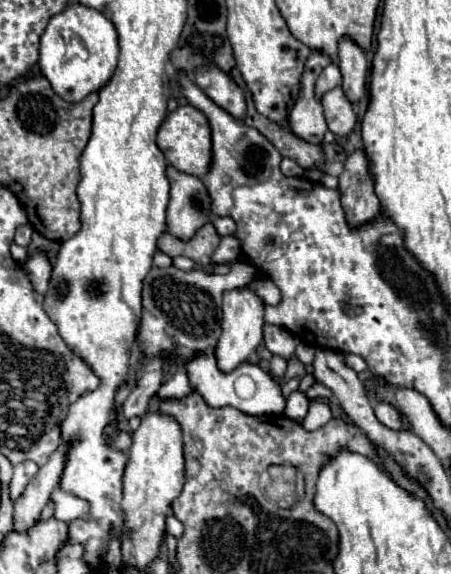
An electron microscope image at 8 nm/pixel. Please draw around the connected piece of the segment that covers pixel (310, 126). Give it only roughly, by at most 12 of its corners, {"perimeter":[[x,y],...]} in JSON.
{"perimeter":[[311,51],[299,99],[289,115],[291,133],[319,145],[327,131],[313,95],[329,57]]}

